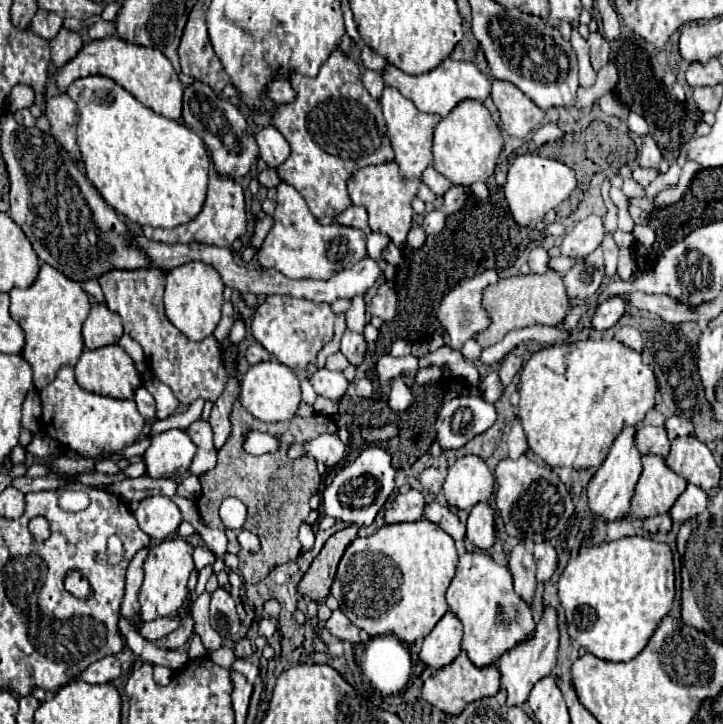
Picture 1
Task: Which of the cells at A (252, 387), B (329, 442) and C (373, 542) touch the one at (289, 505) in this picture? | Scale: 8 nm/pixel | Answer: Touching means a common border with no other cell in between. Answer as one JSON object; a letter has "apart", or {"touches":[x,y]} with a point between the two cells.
{"A":{"touches":[260,419]},"B":{"touches":[319,435]},"C":"apart"}

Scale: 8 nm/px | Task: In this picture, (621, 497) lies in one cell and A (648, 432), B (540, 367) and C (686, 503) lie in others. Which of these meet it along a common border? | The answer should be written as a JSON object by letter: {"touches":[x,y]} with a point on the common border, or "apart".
{"A":{"touches":[635,441]},"B":{"touches":[613,442]},"C":"apart"}

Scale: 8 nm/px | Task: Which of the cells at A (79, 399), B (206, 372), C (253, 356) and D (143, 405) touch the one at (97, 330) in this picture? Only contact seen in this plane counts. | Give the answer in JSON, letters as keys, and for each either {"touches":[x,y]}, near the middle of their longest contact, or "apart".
{"A":"apart","B":{"touches":[117,315]},"C":"apart","D":"apart"}

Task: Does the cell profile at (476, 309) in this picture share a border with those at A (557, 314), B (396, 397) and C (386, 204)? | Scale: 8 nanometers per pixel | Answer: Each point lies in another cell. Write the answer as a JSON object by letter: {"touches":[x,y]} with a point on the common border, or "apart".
{"A":{"touches":[486,309]},"B":"apart","C":"apart"}

